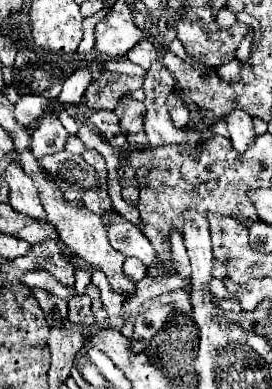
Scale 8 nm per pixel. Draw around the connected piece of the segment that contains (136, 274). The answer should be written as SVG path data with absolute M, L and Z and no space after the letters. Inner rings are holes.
M127 258L125 260L125 264L123 264L123 272L131 278L131 280L141 280L141 278L145 278L145 270L147 270L147 266L143 264L143 262L139 262L139 260L135 260L135 258Z

